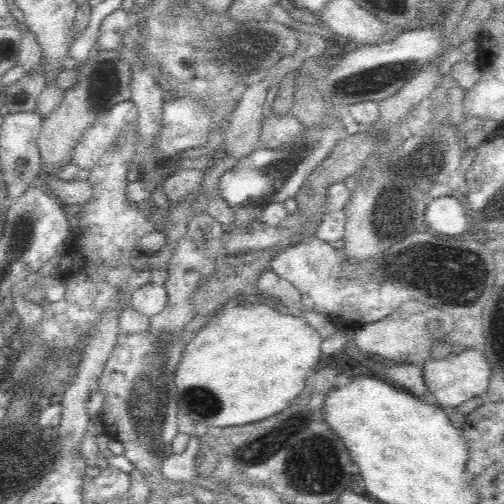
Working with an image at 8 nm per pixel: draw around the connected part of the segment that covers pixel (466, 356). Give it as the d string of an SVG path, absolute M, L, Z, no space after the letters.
M474 348L462 350L458 354L448 354L444 360L428 360L424 364L424 380L430 392L430 398L438 402L438 406L460 406L472 398L486 398L486 392L490 390L492 378L492 366L486 356Z

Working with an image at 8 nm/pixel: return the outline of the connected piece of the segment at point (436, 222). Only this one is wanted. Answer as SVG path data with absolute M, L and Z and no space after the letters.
M448 194L442 198L432 198L428 202L424 224L438 234L456 236L468 228L470 216L464 202Z

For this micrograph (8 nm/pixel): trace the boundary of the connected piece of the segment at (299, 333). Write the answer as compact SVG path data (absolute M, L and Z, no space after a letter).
M242 300L226 302L224 308L218 310L206 324L196 328L186 344L188 346L182 352L182 360L174 376L178 388L178 410L192 418L194 424L202 422L208 428L220 430L262 422L286 410L306 388L310 372L314 372L314 366L322 356L322 338L304 322L304 318L280 314L270 306L248 304Z

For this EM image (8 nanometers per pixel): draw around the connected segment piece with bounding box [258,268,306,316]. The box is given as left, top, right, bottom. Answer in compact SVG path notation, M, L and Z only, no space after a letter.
M266 268L258 276L258 292L272 296L272 300L282 304L290 314L300 316L306 310L302 304L300 290L294 288L288 280L282 280L272 268Z

